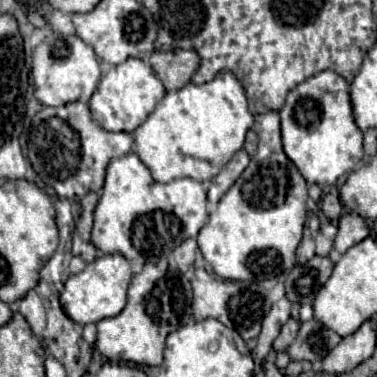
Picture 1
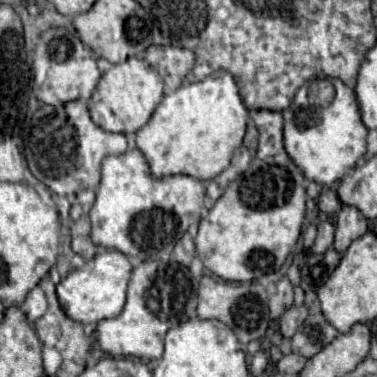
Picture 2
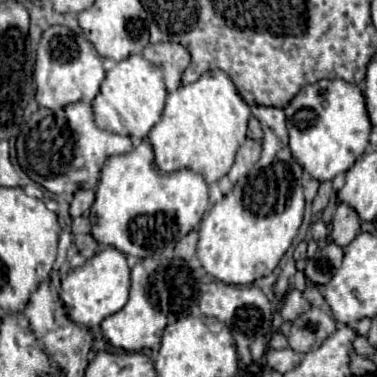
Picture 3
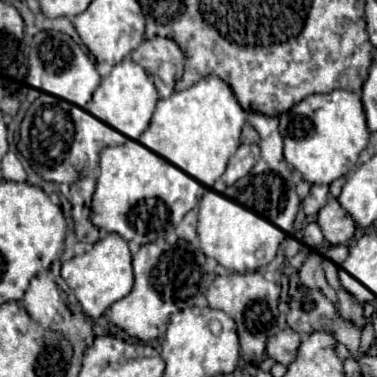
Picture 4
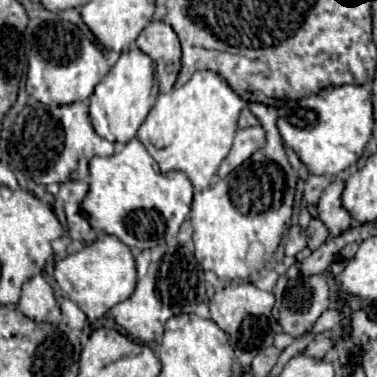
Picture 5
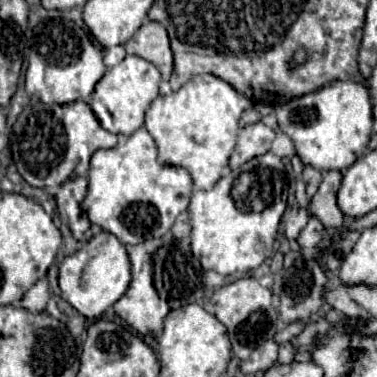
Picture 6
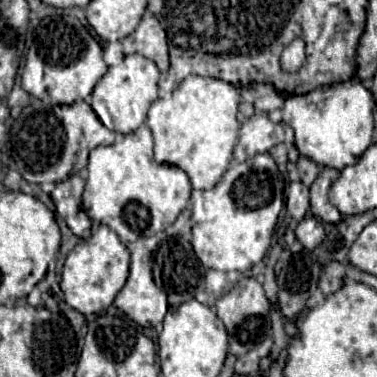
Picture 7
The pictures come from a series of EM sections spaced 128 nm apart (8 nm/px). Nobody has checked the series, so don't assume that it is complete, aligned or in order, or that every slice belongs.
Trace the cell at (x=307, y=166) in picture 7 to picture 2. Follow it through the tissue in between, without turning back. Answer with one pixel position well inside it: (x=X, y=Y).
(x=329, y=202)

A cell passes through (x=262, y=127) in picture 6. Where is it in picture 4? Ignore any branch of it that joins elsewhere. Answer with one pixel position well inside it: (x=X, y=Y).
(x=247, y=156)

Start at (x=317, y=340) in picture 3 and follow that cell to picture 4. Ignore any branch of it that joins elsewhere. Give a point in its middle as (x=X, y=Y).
(x=309, y=311)

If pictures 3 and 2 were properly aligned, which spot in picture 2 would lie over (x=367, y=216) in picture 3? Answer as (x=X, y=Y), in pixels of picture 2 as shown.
(x=370, y=214)

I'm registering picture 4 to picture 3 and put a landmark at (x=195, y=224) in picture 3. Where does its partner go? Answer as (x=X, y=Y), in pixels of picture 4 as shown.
(x=196, y=210)

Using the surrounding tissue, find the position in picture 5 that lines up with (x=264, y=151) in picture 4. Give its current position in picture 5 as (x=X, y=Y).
(x=265, y=140)

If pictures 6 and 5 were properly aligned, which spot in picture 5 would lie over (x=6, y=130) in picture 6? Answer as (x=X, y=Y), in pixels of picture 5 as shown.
(x=3, y=128)

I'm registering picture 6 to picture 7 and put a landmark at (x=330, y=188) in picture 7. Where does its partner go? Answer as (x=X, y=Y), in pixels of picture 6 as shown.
(x=330, y=188)

